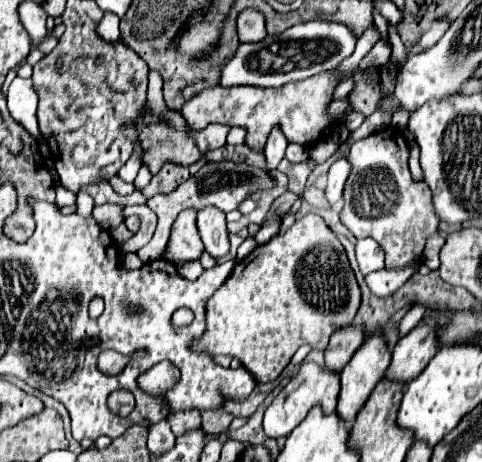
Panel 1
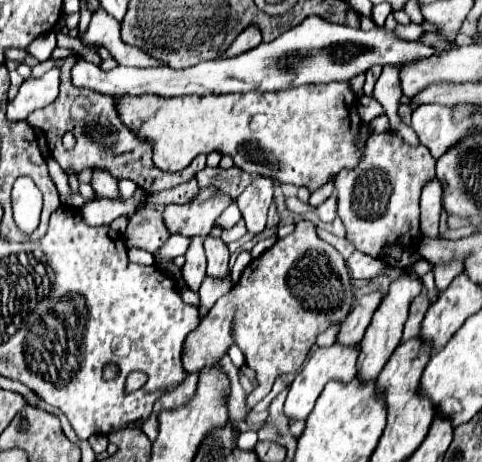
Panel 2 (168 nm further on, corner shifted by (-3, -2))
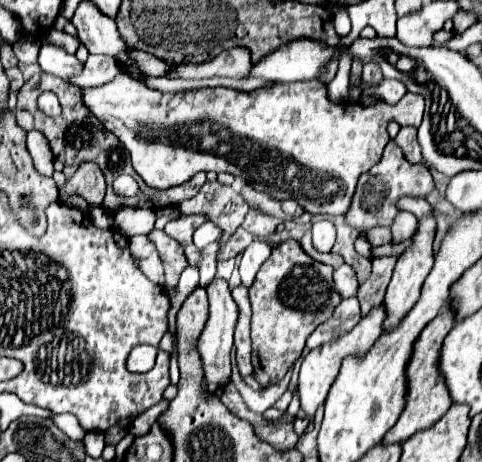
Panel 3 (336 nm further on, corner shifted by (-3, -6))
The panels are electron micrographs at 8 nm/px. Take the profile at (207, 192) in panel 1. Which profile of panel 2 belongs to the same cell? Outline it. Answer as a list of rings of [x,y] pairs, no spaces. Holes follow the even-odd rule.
[[[199,188],[191,202],[167,204],[163,210],[163,220],[171,234],[207,236],[215,226],[215,220],[231,202],[231,196],[219,192],[217,188]]]

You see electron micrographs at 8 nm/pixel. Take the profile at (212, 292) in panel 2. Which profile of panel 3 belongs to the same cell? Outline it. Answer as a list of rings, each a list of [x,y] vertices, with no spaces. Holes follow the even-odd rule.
[[[161,400],[159,404],[155,404],[153,408],[149,408],[149,410],[143,412],[141,416],[137,416],[135,422],[133,422],[133,426],[131,426],[133,436],[143,436],[143,434],[147,434],[149,428],[153,426],[153,422],[155,422],[155,420],[159,418],[159,414],[163,412],[163,408],[167,408],[167,402],[165,402],[165,400]]]

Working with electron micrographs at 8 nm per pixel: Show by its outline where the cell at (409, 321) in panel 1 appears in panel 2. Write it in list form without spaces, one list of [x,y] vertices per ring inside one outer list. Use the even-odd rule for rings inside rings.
[[[455,260],[455,262],[449,262],[449,264],[439,264],[439,266],[433,266],[433,274],[435,274],[435,286],[437,286],[437,292],[441,294],[449,284],[451,280],[463,272],[463,262],[461,260]]]

